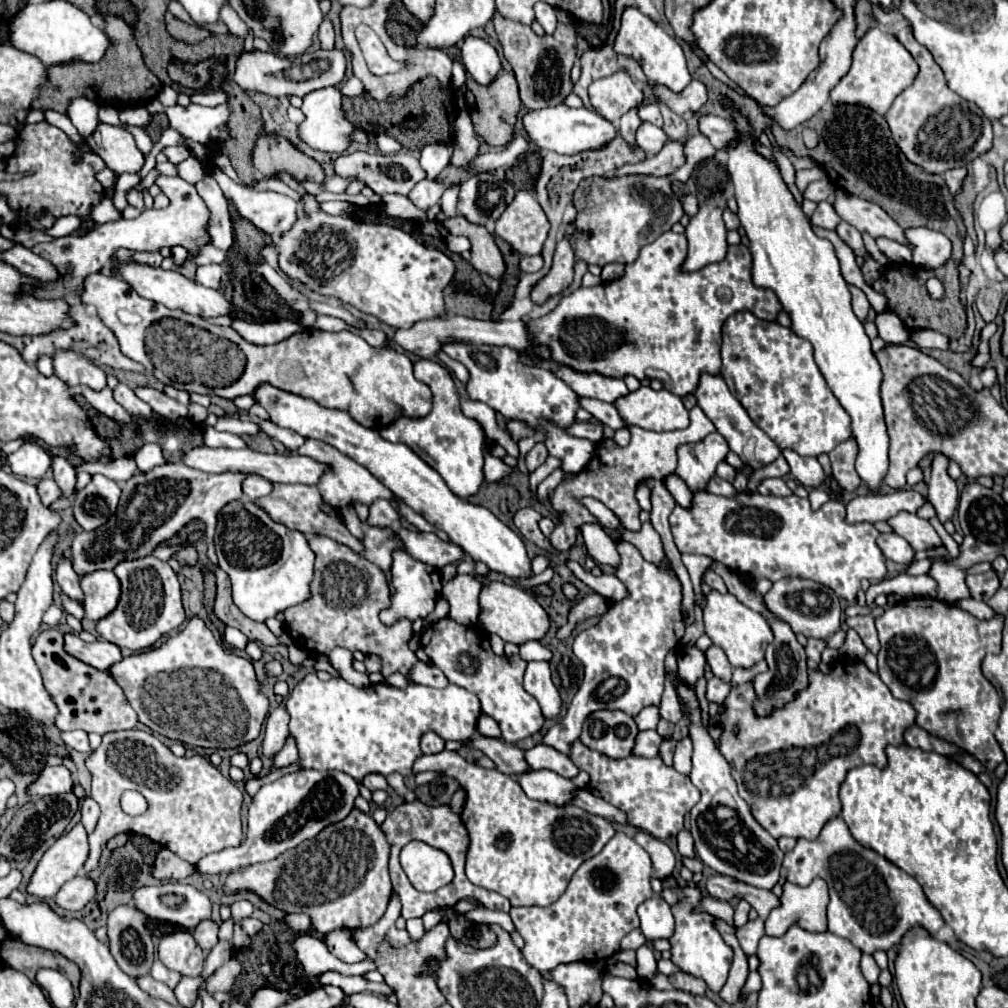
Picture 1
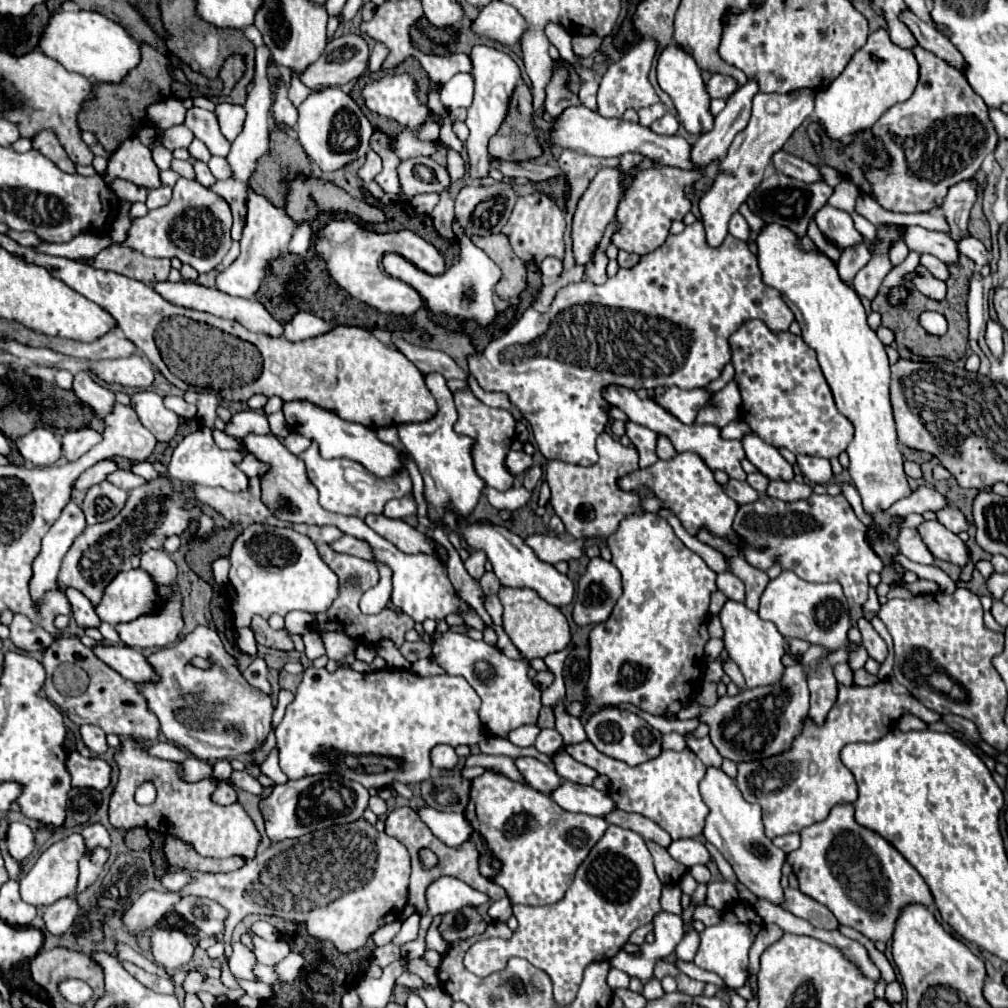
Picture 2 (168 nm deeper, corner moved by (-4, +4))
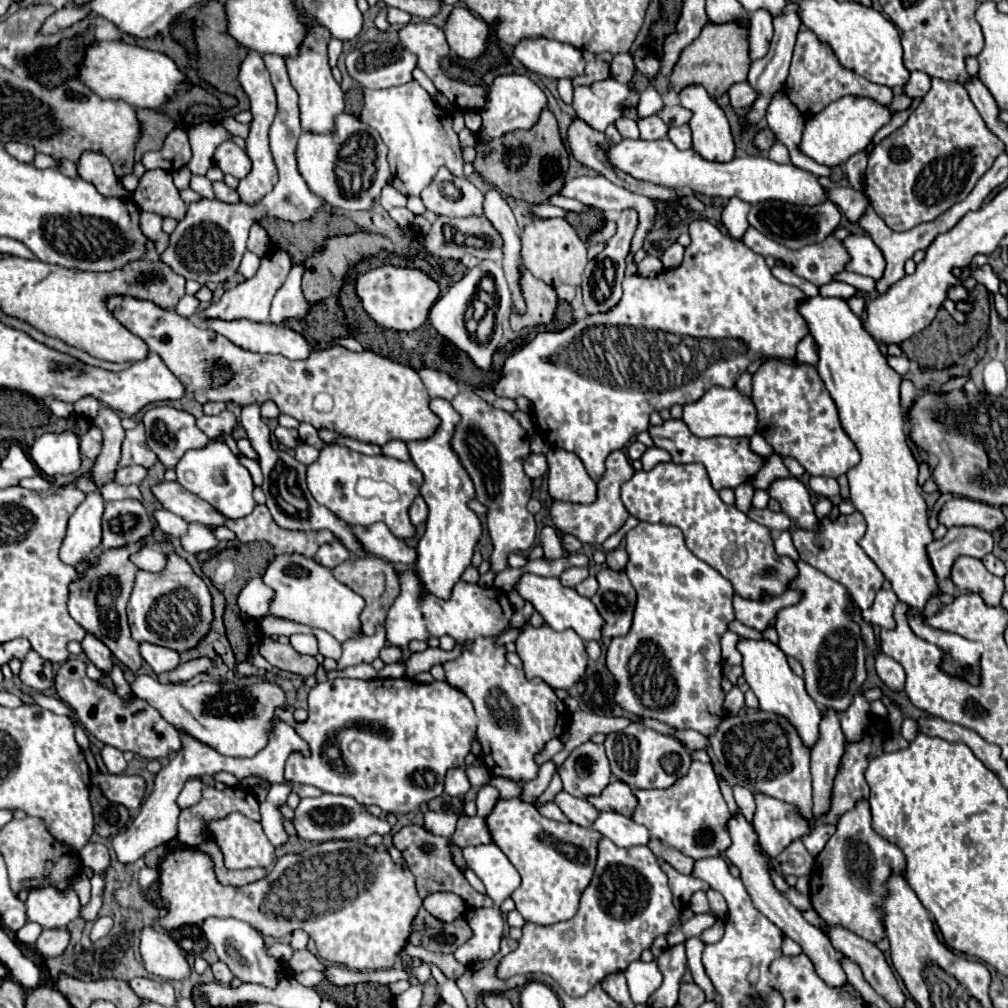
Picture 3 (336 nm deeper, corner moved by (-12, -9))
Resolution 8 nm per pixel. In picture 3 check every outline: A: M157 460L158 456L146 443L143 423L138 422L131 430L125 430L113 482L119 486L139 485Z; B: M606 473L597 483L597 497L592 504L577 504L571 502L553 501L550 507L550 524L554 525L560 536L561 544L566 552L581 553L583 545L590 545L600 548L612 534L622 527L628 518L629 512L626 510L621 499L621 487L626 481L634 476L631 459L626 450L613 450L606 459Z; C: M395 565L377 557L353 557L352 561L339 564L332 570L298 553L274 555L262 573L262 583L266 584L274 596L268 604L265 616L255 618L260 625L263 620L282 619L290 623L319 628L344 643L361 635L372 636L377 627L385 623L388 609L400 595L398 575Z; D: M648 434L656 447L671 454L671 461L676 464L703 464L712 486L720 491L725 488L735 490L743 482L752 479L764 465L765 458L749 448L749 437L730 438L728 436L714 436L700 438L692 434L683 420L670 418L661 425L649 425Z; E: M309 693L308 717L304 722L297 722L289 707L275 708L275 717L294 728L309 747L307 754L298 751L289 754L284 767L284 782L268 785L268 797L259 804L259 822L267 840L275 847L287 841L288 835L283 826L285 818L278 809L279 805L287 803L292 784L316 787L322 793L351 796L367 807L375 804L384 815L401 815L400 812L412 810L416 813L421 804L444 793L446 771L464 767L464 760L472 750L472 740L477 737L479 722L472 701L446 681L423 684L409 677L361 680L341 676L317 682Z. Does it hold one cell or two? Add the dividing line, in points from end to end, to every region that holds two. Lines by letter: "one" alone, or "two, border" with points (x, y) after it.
A: two, border (117, 469), (136, 464), (148, 470)
B: two, border (562, 535), (571, 533), (583, 544)
C: two, border (332, 570), (340, 582), (362, 598), (364, 604), (358, 613), (358, 622), (364, 633)
D: one
E: one

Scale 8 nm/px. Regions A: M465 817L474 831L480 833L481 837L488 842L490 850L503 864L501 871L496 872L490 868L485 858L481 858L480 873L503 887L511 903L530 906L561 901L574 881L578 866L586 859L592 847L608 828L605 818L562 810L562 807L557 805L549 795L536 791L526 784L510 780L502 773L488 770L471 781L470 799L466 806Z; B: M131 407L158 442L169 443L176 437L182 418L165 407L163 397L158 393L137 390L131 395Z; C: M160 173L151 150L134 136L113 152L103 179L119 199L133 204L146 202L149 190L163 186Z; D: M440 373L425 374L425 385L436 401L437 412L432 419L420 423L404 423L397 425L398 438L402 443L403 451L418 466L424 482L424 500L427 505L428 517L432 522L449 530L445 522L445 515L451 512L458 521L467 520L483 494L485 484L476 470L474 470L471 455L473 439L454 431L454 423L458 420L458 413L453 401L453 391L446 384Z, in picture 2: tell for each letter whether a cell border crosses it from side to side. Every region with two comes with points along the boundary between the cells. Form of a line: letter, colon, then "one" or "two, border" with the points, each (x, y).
A: one
B: one
C: two, border (109, 186), (115, 178), (121, 177), (148, 190)
D: one

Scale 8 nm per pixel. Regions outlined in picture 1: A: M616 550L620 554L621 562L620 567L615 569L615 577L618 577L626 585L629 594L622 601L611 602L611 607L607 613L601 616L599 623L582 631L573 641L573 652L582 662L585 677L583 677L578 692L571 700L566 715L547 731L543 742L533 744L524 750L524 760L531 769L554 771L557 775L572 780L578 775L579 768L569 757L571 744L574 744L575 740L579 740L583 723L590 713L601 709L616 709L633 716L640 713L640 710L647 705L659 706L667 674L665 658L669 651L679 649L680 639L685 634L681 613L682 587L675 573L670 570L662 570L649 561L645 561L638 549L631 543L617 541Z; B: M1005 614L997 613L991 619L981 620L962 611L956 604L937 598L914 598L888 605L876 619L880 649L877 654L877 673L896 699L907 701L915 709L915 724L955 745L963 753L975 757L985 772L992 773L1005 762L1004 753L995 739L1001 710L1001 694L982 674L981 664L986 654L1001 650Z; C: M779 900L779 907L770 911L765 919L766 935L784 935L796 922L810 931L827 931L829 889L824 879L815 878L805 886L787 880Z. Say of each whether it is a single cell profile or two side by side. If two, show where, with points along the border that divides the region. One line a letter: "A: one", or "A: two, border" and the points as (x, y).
A: two, border (543, 743), (556, 749), (568, 756)
B: one
C: one

